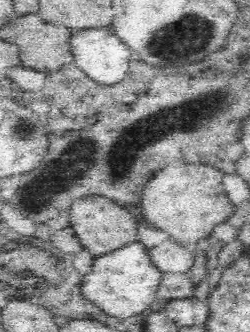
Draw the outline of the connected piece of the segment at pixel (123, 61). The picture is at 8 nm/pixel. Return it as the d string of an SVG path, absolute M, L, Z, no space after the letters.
M109 28L81 30L71 38L75 64L101 84L121 82L130 66L129 48Z

